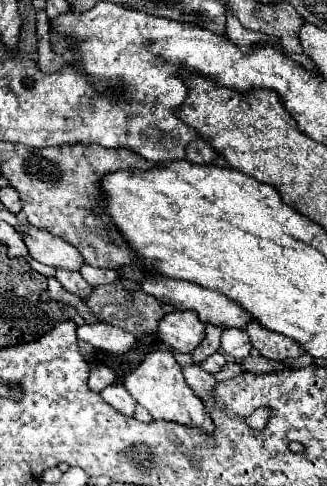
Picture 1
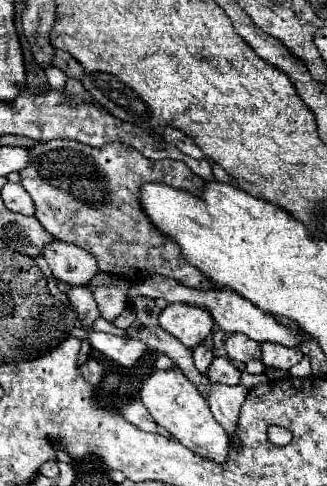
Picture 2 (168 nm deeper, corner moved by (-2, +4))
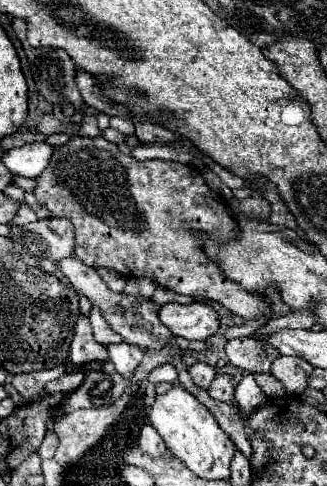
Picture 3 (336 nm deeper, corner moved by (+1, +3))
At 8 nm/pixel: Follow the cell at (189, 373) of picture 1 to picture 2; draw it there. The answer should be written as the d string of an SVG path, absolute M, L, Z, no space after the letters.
M210 384L210 410L214 418L220 422L220 426L226 430L226 434L232 440L232 448L238 448L236 444L236 424L240 406L246 400L248 390L244 386L224 386L224 384Z

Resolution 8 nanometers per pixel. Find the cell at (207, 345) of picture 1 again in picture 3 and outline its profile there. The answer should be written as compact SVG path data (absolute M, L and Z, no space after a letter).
M197 361L197 363L193 363L193 365L189 367L189 375L193 377L193 381L195 381L199 387L207 389L207 387L211 385L211 379L215 377L215 369L213 369L211 365L203 363L203 361Z

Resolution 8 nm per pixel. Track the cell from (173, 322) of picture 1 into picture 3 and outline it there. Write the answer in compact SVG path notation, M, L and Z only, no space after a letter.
M201 301L191 305L167 303L159 309L159 319L175 337L189 341L205 341L219 331L217 313Z

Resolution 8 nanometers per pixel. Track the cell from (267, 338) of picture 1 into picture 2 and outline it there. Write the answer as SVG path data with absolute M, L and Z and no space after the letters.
M270 342L262 344L262 362L272 368L290 370L294 364L302 360L302 356L304 354L298 348L286 348L280 344L270 344Z

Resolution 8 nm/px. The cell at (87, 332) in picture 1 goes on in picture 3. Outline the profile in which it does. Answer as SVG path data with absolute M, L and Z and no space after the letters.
M119 343L119 345L105 345L111 363L115 365L115 369L123 375L129 377L135 367L139 365L139 361L143 359L143 349L139 345L131 345L131 343Z

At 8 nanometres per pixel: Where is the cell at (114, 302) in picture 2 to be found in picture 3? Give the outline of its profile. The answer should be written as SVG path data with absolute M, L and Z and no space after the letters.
M93 307L91 313L89 313L89 321L91 321L91 327L93 327L93 337L97 343L101 345L107 345L107 343L121 343L123 339L119 337L117 331L111 329L111 325L105 321L103 317L103 311L99 307Z

